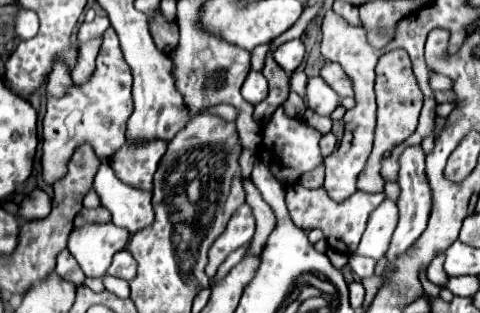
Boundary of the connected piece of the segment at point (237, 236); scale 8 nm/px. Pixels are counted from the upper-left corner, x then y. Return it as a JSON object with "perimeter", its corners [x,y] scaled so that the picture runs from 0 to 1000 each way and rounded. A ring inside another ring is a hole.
{"perimeter":[[[508,649],[508,655],[500,655],[500,661],[483,681],[483,693],[479,693],[479,706],[475,706],[467,744],[463,744],[463,751],[446,770],[446,783],[433,796],[429,879],[433,879],[433,885],[446,885],[454,847],[458,847],[483,802],[492,802],[492,796],[508,789],[513,776],[521,776],[521,764],[525,764],[525,751],[529,751],[529,732],[533,732],[533,700],[529,700],[529,687],[525,687],[525,661],[521,661],[517,649]]]}

